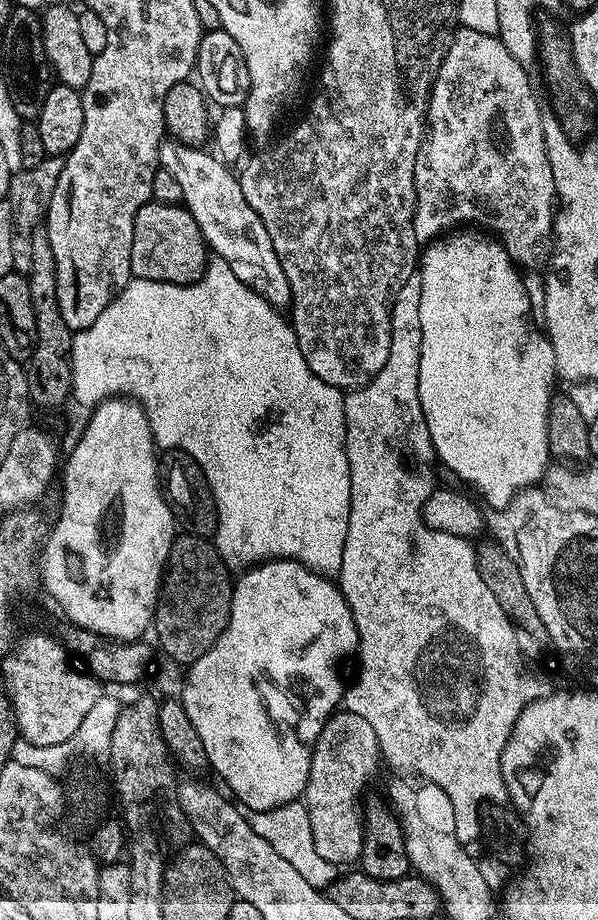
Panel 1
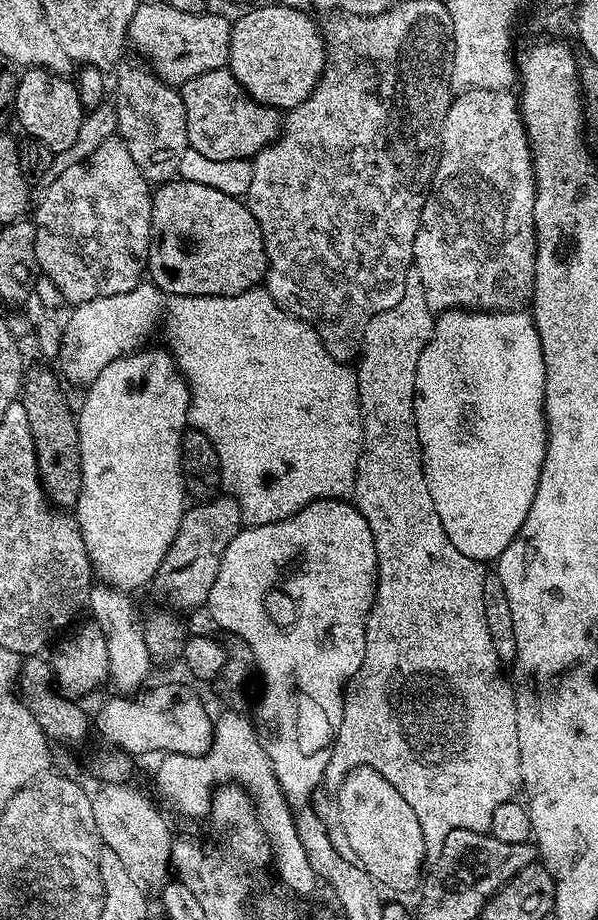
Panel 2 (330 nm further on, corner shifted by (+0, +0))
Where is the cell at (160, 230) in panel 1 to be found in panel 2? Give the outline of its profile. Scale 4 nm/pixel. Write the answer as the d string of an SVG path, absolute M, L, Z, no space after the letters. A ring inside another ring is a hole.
M181 178L168 181L167 184L159 185L152 194L152 237L148 247L148 266L146 276L151 283L155 284L161 292L168 296L237 296L251 288L259 288L265 283L268 274L268 259L266 258L266 246L264 235L254 218L254 214L248 209L243 199L224 194L213 186L202 185L199 182L186 181Z

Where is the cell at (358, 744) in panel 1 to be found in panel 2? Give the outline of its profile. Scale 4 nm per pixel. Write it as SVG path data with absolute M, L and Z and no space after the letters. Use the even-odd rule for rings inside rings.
M355 768L354 771L349 772L345 776L344 780L338 786L340 792L336 796L336 804L340 807L340 824L344 827L344 840L348 843L348 848L353 852L351 855L354 857L355 863L359 864L360 867L365 868L368 873L376 879L377 884L380 885L381 889L387 890L388 888L392 891L392 894L400 894L396 892L412 892L415 893L417 889L421 887L422 883L422 871L420 867L424 864L424 856L426 857L426 849L424 846L424 835L422 834L422 826L418 822L418 814L414 814L414 810L410 808L410 802L406 802L406 798L402 796L398 789L392 785L391 782L386 779L381 772L374 770L373 768Z

